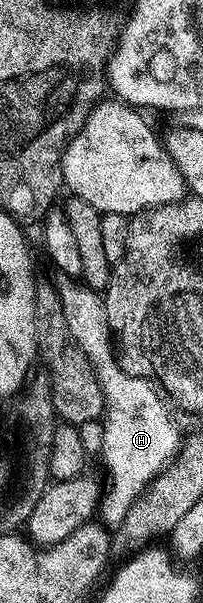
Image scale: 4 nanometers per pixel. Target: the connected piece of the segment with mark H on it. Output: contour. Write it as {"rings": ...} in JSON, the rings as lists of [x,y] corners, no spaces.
{"rings":[[[58,275],[55,278],[52,284],[62,300],[68,331],[80,351],[84,351],[88,361],[94,365],[106,400],[106,412],[101,418],[100,458],[106,464],[107,481],[104,481],[104,492],[100,498],[100,521],[107,527],[118,527],[135,498],[174,460],[184,437],[178,434],[178,425],[170,418],[171,410],[158,390],[142,377],[128,375],[120,367],[103,294],[83,287],[73,277]]]}

